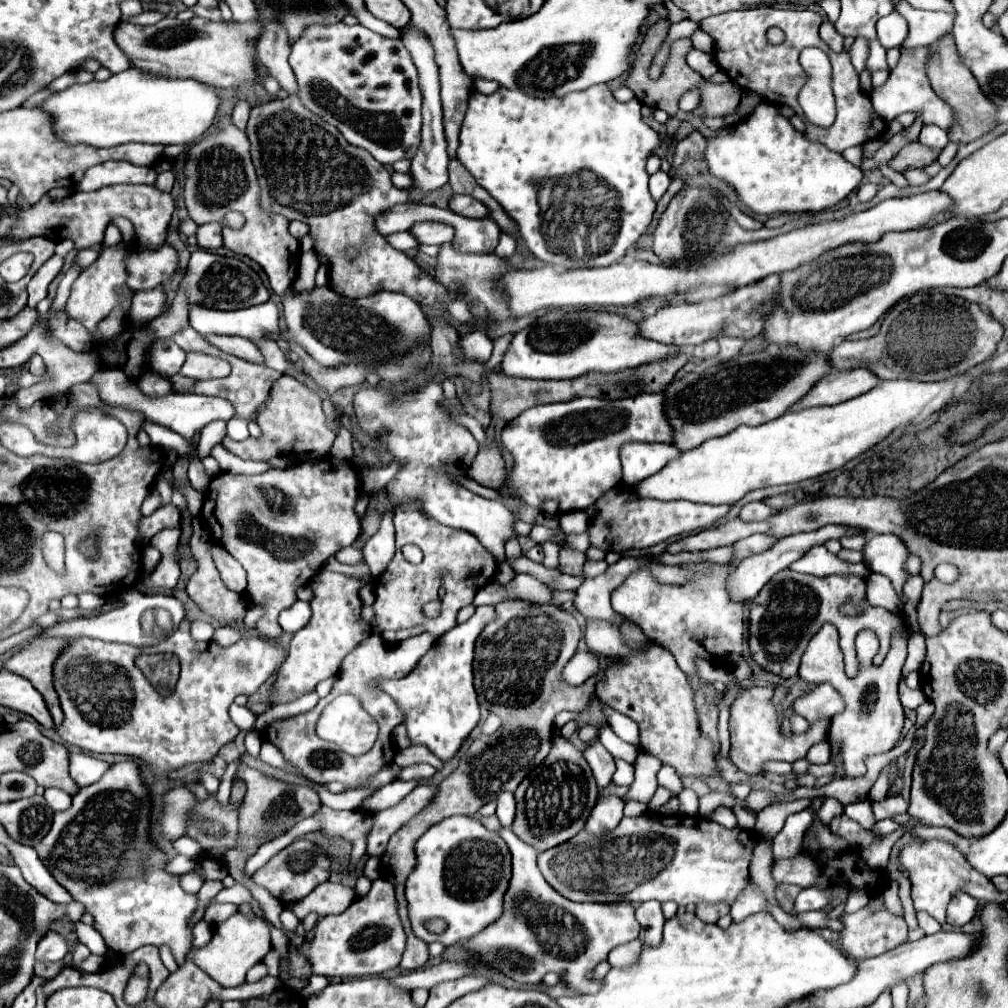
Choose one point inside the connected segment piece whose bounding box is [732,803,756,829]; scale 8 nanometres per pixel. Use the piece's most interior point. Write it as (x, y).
(746, 819)

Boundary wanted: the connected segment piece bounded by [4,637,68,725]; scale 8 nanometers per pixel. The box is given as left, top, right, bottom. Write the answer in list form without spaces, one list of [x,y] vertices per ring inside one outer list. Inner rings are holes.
[[[36,637],[30,643],[26,643],[26,647],[22,647],[22,651],[12,655],[4,663],[4,669],[24,675],[44,695],[44,701],[48,703],[48,711],[52,713],[52,719],[56,725],[62,723],[64,715],[60,709],[58,693],[52,683],[52,667],[54,667],[54,661],[60,657],[60,653],[66,647],[68,647],[68,643],[64,639]]]

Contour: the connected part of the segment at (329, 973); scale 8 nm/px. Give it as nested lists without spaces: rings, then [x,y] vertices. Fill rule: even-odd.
[[[376,879],[366,897],[356,899],[344,913],[326,915],[314,927],[314,939],[300,951],[312,963],[312,974],[326,977],[368,977],[396,969],[404,947],[406,933],[398,917],[398,901],[392,883]]]

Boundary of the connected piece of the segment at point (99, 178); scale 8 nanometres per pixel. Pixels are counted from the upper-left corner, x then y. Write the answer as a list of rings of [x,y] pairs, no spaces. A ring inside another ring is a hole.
[[[104,161],[90,167],[84,179],[76,185],[78,191],[92,191],[116,183],[146,183],[154,185],[156,171],[152,167],[136,167],[128,161]]]

